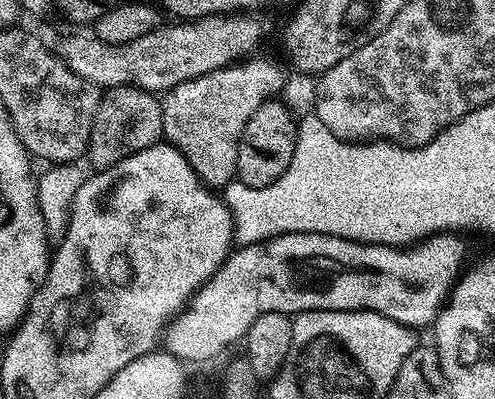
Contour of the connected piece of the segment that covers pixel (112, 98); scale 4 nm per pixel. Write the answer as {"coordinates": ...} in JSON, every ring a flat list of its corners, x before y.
{"coordinates":[[116,85,107,88,101,94,98,110,94,116,94,126,90,136,90,148,88,150,88,161,95,170,107,169,124,159,128,155,136,155,148,147,159,144,162,137,162,102,148,89,137,89,135,85]]}

